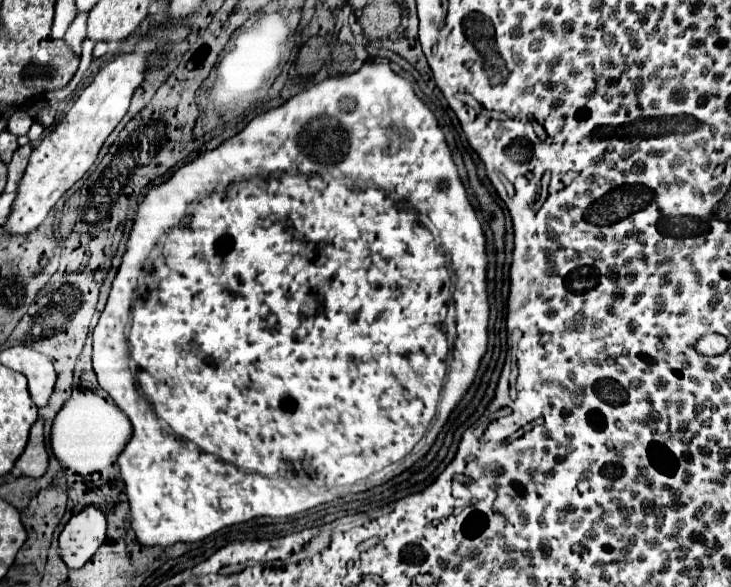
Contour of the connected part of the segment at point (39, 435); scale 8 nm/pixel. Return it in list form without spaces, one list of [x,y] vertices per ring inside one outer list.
[[[39,417],[31,427],[29,443],[15,465],[23,471],[25,477],[41,477],[47,471],[47,463],[49,463],[49,455],[45,447],[45,431],[43,431],[43,421]]]

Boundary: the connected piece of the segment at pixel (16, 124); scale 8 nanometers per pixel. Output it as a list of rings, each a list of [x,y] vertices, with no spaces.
[[[17,111],[17,113],[11,115],[7,131],[11,131],[13,135],[27,135],[31,125],[33,125],[33,119],[25,111]]]

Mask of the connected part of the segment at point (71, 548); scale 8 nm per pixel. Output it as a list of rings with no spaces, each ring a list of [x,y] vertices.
[[[95,505],[73,515],[59,535],[63,563],[69,569],[81,569],[105,541],[105,529],[105,513]]]

